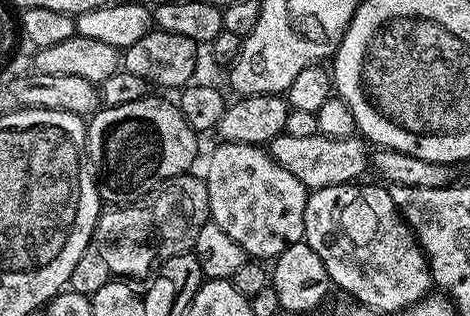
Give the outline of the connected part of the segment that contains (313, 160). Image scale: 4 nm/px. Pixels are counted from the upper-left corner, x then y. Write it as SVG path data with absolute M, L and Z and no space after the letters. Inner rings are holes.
M282 132L268 142L266 150L282 167L311 191L322 187L338 187L359 182L370 169L370 149L359 136L330 138L318 132L296 138Z

